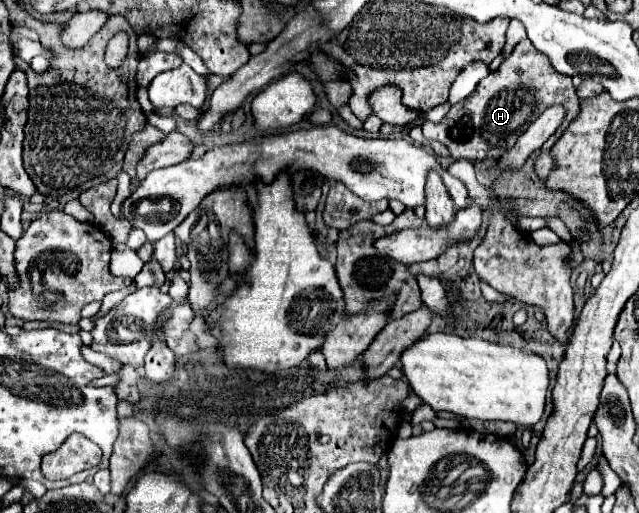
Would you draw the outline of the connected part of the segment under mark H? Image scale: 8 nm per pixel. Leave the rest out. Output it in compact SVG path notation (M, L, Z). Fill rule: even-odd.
M521 40L495 72L483 78L467 98L451 106L439 124L425 122L421 128L427 140L439 140L447 148L469 148L471 162L495 160L515 144L517 136L537 120L541 110L547 110L553 104L565 106L567 124L577 116L577 94L571 78L555 72L549 60L537 54L529 40Z

